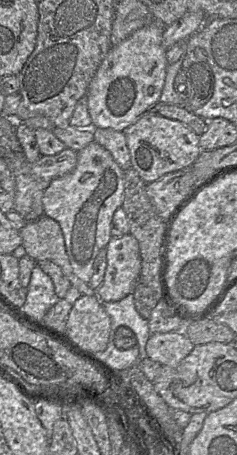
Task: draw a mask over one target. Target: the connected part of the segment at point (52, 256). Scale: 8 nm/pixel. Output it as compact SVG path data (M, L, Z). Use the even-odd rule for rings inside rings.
M46 215L27 222L20 230L22 246L26 254L36 262L49 260L58 265L71 285L82 295L96 295L88 283L82 281L73 271L66 252L64 236L59 223Z

